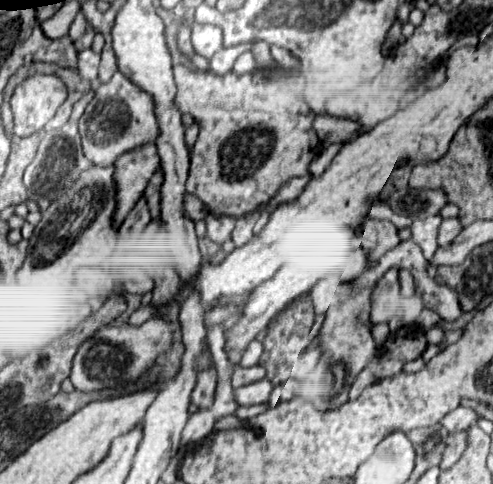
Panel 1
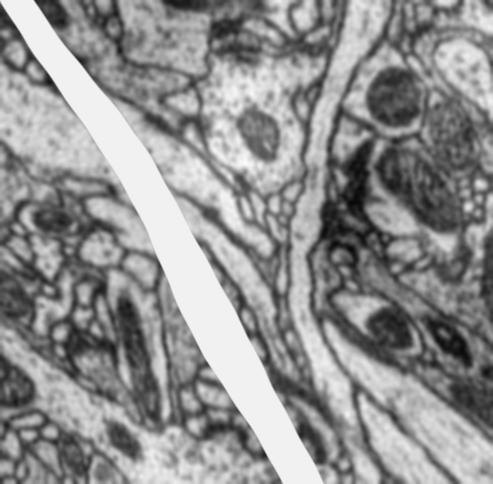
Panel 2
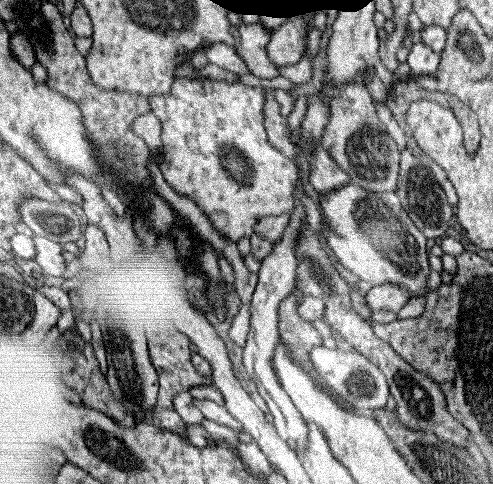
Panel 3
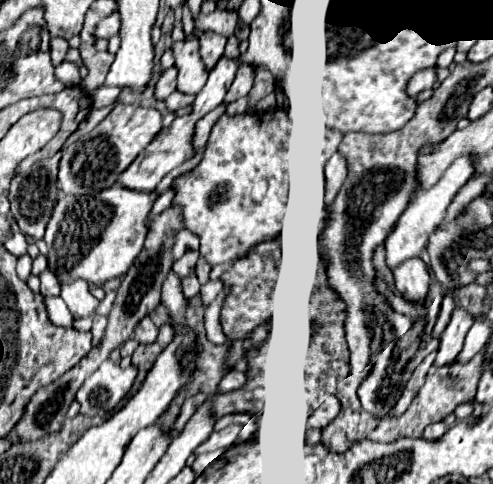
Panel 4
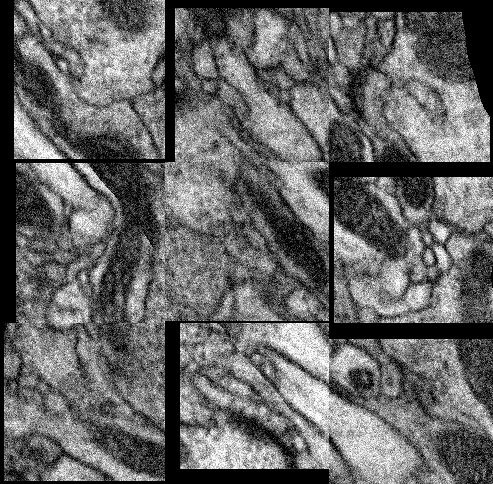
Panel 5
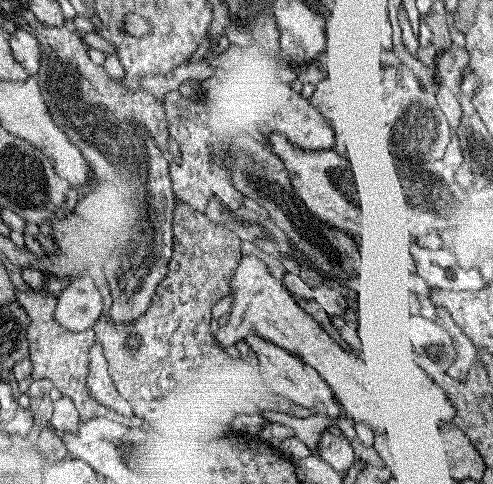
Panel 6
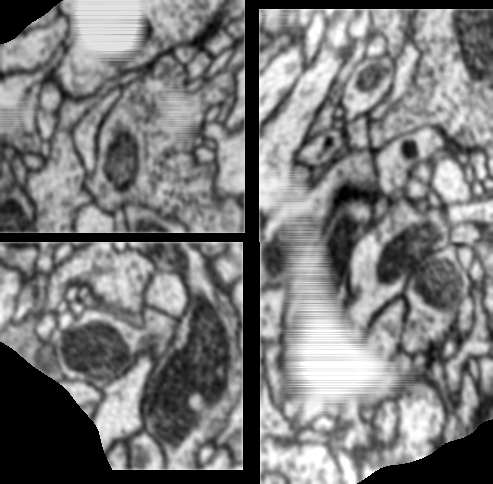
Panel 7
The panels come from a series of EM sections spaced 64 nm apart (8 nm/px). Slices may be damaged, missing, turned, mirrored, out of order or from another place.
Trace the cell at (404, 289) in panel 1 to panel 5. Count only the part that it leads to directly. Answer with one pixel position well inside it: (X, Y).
(82, 276)

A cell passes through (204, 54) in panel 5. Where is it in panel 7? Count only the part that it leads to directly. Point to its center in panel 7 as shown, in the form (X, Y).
(324, 423)

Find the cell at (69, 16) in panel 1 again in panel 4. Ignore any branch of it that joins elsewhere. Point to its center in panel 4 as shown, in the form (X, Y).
(67, 71)

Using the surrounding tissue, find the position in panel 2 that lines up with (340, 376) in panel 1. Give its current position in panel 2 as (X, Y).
(144, 398)

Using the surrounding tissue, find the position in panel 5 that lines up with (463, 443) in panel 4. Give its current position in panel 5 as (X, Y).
(24, 405)

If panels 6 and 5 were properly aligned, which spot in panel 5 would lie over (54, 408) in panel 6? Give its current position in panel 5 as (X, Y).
(46, 406)

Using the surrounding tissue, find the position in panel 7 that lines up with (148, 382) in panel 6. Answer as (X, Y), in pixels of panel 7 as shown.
(134, 122)

